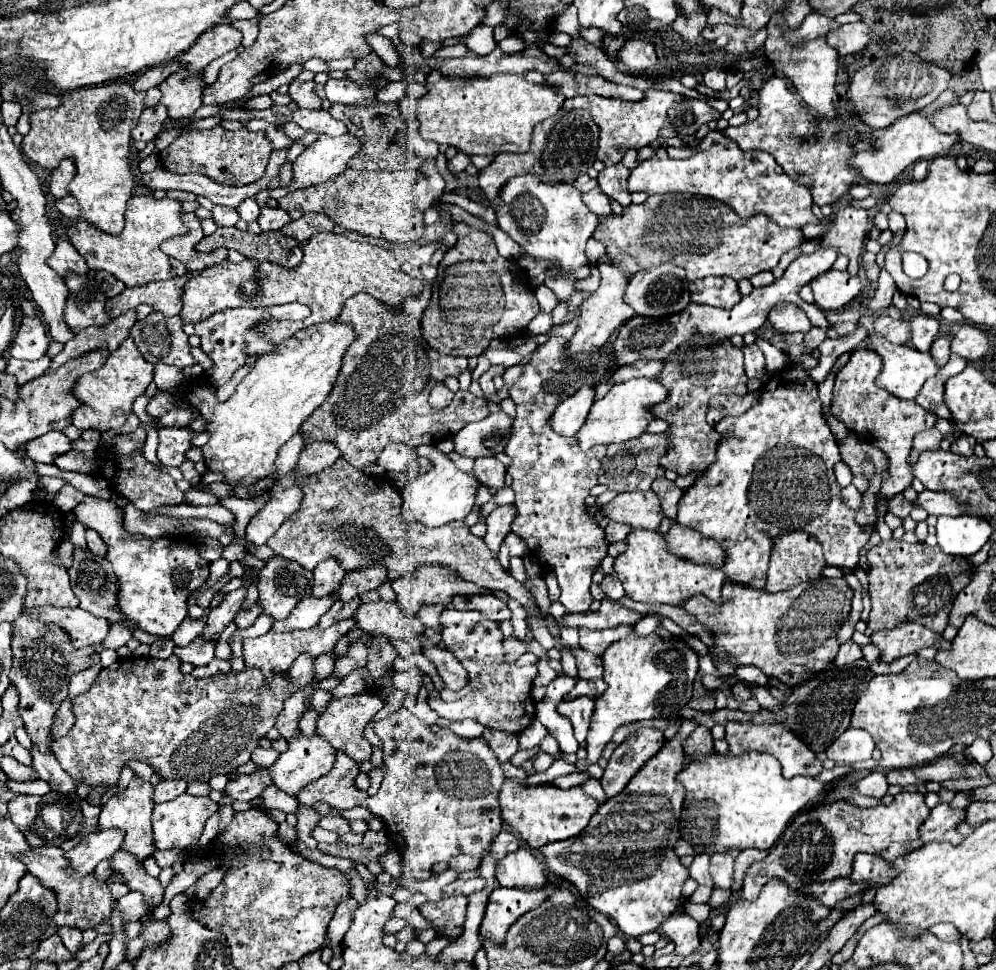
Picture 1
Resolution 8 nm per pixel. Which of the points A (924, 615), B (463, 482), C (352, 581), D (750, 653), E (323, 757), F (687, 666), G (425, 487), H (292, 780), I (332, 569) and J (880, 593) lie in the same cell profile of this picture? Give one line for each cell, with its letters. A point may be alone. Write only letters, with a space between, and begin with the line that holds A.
A J
B G
C
D
E H
F
I

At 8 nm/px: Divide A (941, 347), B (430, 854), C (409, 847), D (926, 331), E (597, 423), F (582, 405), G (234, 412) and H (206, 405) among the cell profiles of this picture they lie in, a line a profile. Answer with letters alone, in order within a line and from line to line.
A
B C
D
E
F
G H

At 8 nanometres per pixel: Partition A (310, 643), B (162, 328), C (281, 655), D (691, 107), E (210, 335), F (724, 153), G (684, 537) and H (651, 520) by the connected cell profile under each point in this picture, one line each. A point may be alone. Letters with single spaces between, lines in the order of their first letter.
A C
B
D
E
F
G
H

